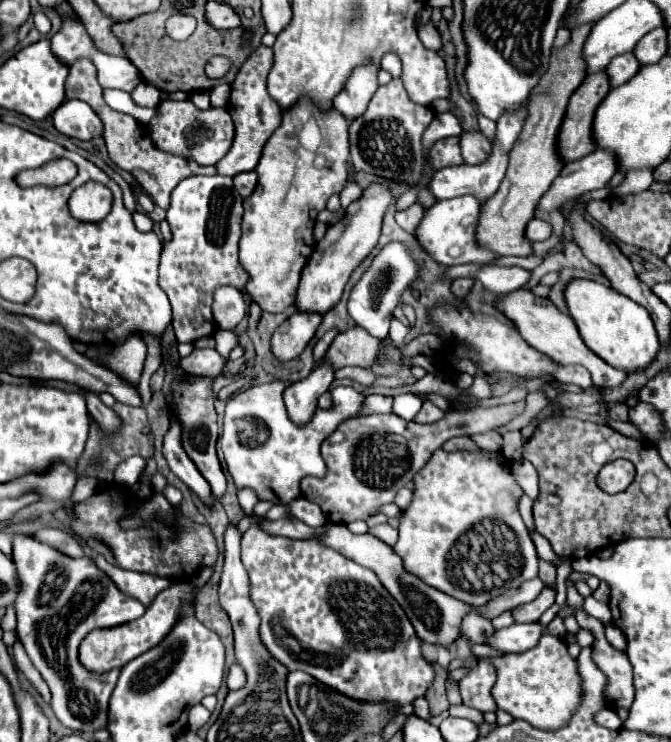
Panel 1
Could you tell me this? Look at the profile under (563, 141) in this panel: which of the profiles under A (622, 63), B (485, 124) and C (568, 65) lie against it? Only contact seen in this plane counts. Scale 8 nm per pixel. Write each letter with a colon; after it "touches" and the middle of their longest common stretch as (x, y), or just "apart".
A: touches (607, 79)
B: apart
C: touches (561, 122)

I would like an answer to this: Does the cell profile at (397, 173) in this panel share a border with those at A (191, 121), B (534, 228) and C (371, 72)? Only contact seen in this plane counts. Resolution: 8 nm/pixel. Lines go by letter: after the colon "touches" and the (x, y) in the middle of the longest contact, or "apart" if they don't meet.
A: apart
B: apart
C: touches (367, 105)

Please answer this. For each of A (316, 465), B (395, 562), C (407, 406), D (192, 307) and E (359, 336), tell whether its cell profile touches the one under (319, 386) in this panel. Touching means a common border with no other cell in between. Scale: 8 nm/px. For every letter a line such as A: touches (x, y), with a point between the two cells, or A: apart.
A: touches (288, 411)
B: apart
C: apart
D: apart
E: touches (331, 363)

